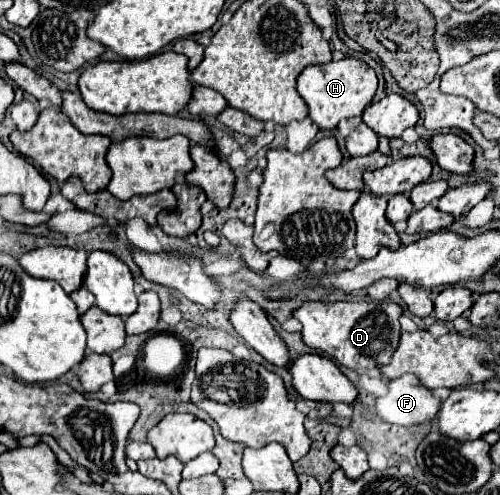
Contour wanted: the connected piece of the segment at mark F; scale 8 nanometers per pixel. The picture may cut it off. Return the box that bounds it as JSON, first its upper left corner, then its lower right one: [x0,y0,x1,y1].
[376,374,440,426]

